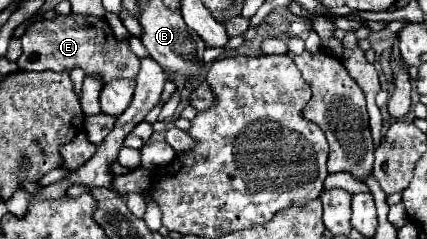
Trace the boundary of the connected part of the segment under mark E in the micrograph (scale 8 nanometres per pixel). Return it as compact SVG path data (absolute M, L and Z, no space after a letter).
M56 16L52 20L38 20L26 26L22 36L20 70L74 70L82 68L84 74L98 74L102 82L114 78L136 78L140 70L140 58L130 52L128 40L116 40L110 24L96 16Z

